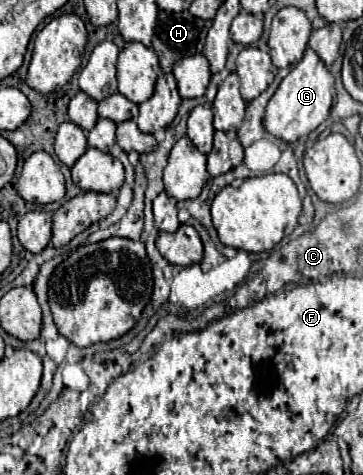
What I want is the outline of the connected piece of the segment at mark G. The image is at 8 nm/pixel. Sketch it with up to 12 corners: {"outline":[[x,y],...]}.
{"outline":[[308,47],[266,105],[286,143],[328,119],[334,75]]}

